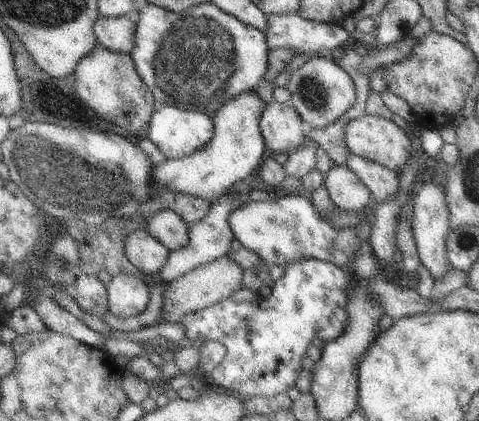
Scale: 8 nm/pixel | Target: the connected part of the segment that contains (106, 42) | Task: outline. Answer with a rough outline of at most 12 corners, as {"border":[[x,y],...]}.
{"border":[[126,16],[100,17],[97,42],[130,55],[137,25]]}

